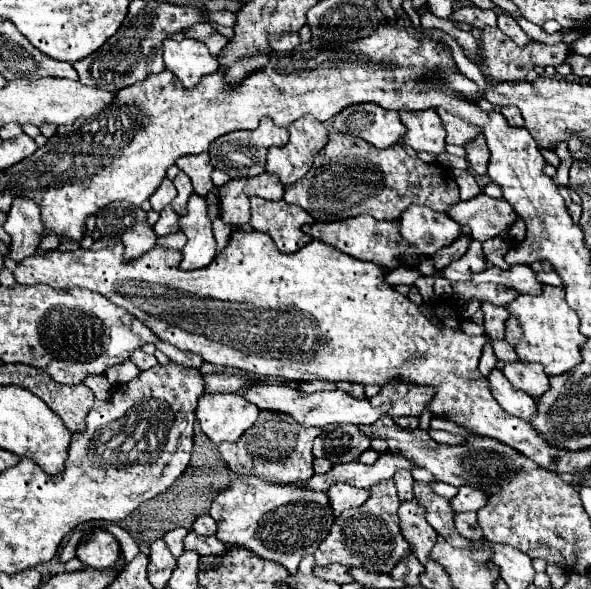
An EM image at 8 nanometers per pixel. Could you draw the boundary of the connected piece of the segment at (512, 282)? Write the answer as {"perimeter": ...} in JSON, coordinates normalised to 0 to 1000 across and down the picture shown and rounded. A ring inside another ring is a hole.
{"perimeter":[[[873,448],[863,452],[863,458],[846,458],[839,452],[826,452],[819,462],[805,465],[799,472],[802,482],[812,479],[839,479],[839,482],[853,482],[863,489],[873,489],[883,499],[907,499],[917,496],[917,482],[907,472],[907,462],[893,452],[893,448]]]}

